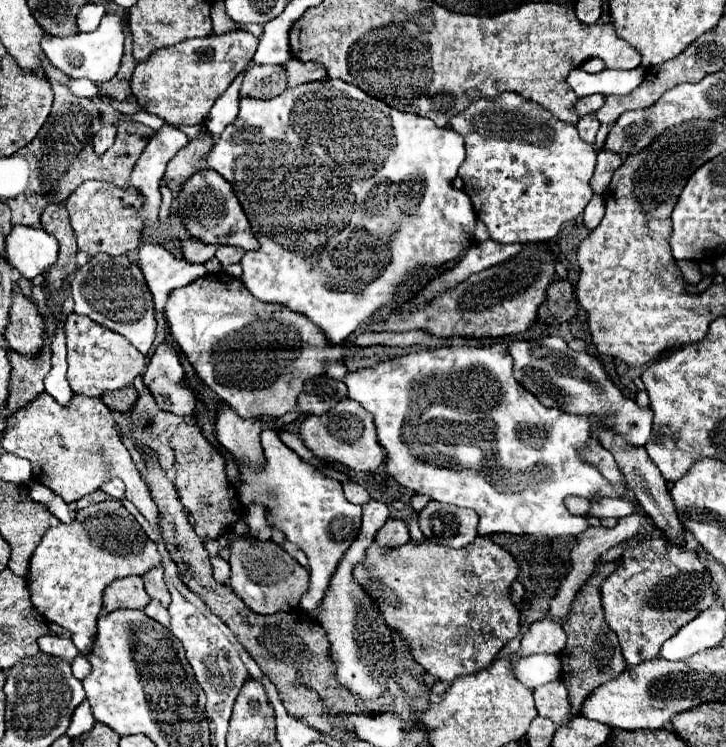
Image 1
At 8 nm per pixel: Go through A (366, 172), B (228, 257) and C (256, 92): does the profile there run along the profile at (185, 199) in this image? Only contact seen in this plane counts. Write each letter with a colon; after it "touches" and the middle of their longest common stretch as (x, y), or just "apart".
A: touches (240, 206)
B: touches (232, 246)
C: apart

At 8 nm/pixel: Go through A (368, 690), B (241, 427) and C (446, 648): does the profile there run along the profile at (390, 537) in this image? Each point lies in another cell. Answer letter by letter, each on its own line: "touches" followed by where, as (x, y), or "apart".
A: touches (381, 528)
B: apart
C: touches (391, 548)

